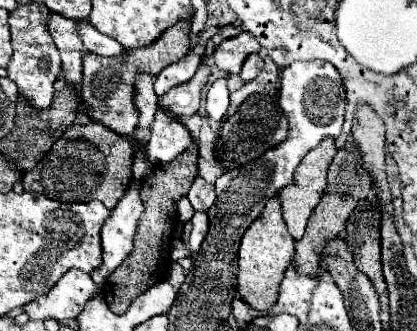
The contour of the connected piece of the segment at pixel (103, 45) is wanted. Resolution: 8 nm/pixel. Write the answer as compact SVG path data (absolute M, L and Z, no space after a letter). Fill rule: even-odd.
M75 19L75 25L77 25L77 33L79 33L87 51L97 53L97 55L119 55L119 53L123 53L123 47L117 41L99 33L89 23L89 19Z

